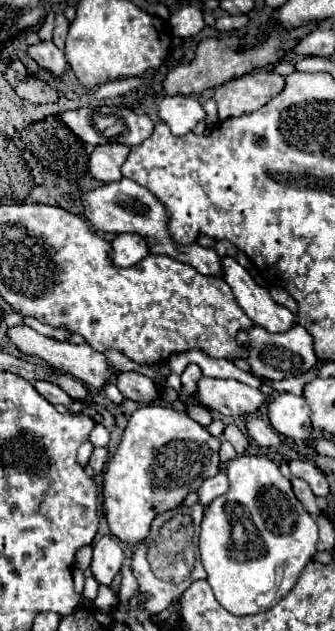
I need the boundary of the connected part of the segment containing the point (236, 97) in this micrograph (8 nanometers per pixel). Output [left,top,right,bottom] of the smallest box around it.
[216,72,284,120]

